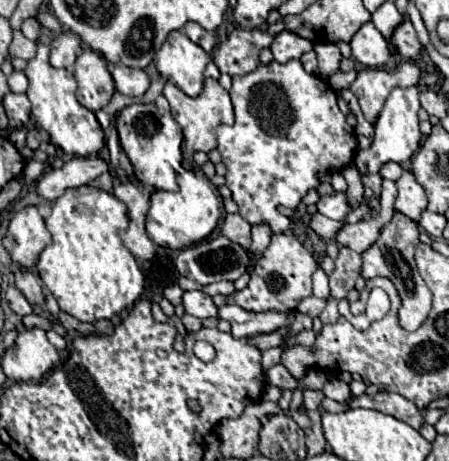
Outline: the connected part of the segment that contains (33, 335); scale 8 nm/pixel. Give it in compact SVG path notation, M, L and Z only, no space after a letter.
M42 328L24 330L14 344L4 352L2 372L10 380L40 380L52 366L58 364L58 350L48 342Z

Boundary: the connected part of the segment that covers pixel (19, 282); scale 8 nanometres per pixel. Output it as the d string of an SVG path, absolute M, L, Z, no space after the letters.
M18 270L14 274L14 278L16 278L16 288L28 298L28 302L32 302L32 306L42 306L44 304L42 286L38 284L38 278L32 272Z

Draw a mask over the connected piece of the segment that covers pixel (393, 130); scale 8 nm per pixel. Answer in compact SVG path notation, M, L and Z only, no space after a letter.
M394 88L384 104L384 110L374 124L376 136L374 142L368 150L358 150L356 152L356 166L360 166L362 172L378 172L386 162L398 162L404 164L412 158L416 148L420 146L420 130L418 130L418 110L420 110L420 100L418 100L418 88Z

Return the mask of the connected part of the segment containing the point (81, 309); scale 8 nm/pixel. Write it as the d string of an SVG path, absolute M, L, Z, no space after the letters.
M92 186L66 190L58 200L54 200L52 212L46 218L46 228L52 234L52 244L40 254L35 271L56 298L62 312L68 312L80 322L94 324L102 318L114 318L140 298L144 290L144 276L134 256L126 246L122 246L122 232L128 228L128 210L116 196Z

